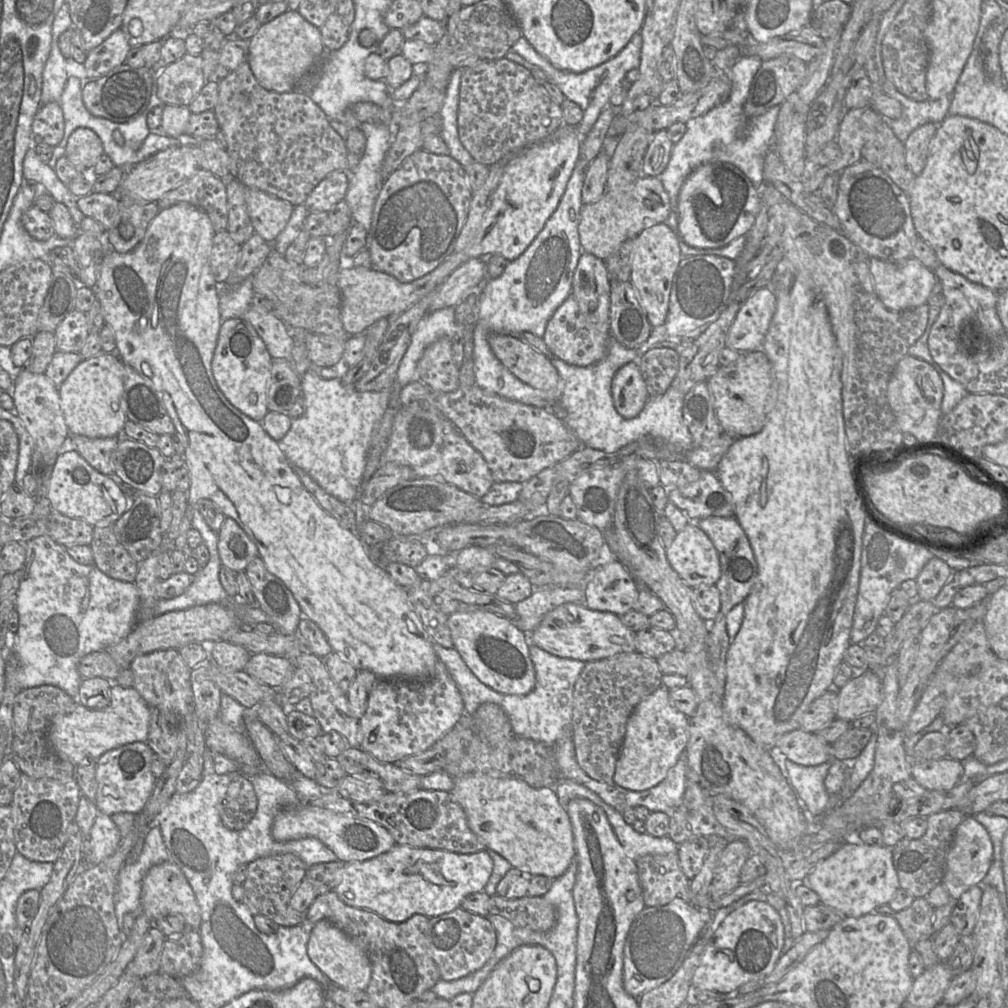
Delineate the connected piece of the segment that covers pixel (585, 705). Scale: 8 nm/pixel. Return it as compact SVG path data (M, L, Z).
M624 652L586 662L573 691L572 738L579 766L592 779L613 783L616 761L634 708L662 685L656 659Z

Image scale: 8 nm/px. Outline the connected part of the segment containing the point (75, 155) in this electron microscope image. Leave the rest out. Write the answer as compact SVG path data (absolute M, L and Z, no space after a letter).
M79 127L69 136L64 155L78 171L84 173L92 172L103 153L100 137L89 128Z

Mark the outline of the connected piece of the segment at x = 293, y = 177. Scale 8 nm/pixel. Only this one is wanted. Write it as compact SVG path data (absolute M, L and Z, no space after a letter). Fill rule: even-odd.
M247 60L219 80L218 100L212 111L226 138L230 176L246 187L266 192L297 206L303 205L312 190L330 173L336 170L348 171L346 142L331 127L322 109L304 92L276 93L266 90L257 82Z

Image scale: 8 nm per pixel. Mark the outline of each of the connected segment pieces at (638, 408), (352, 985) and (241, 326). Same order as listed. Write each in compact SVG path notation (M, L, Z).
M635 361L617 370L612 379L611 393L614 407L623 418L632 419L643 410L649 394Z
M328 920L311 924L310 937L307 944L310 960L334 984L345 990L365 991L372 976L370 956L363 942L346 934Z
M231 318L221 323L212 358L212 374L218 388L240 412L261 422L269 412L267 386L273 358L253 326L243 318Z

